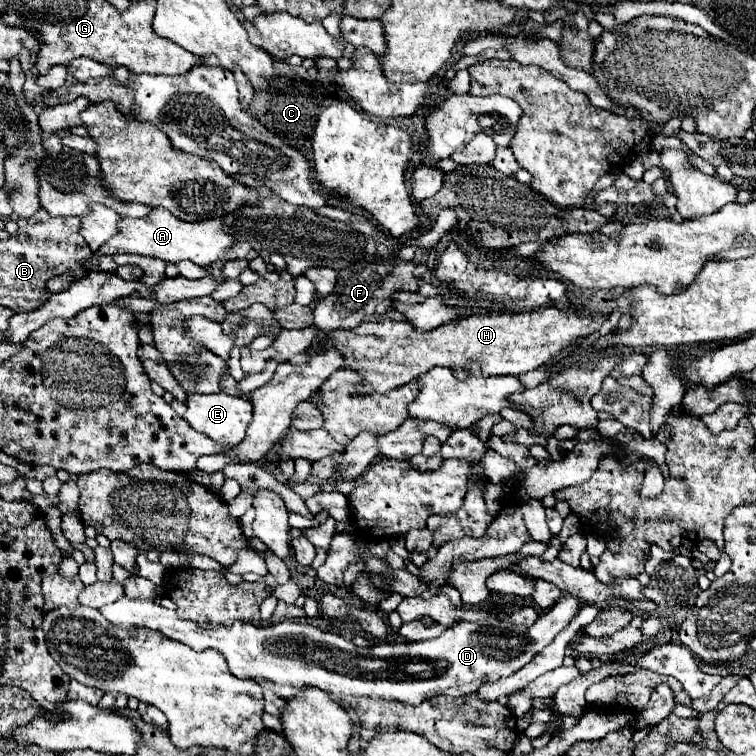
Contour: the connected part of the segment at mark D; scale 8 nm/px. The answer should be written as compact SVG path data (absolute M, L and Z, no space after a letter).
M564 594L552 608L548 608L548 612L542 612L536 620L534 626L530 628L522 628L516 626L508 620L500 620L496 616L486 618L484 624L480 622L460 622L452 628L448 628L446 632L442 632L442 636L432 638L432 640L424 640L424 642L402 642L402 644L378 644L372 648L358 648L352 640L342 638L340 634L334 632L324 632L320 628L314 628L310 624L304 622L280 622L274 626L254 626L254 624L244 624L244 622L234 622L232 626L216 626L216 628L200 628L196 622L192 620L182 620L176 616L174 610L166 610L164 606L156 604L156 602L146 602L146 600L130 600L130 598L120 598L108 606L102 606L100 612L106 616L106 620L110 620L112 624L118 624L122 628L130 628L130 626L144 626L144 628L152 628L162 632L164 636L178 640L190 648L194 648L196 652L206 650L206 648L214 648L218 650L226 662L230 672L236 678L256 678L260 682L268 682L274 690L276 696L280 698L290 698L298 694L298 688L310 684L316 688L322 688L326 692L332 692L334 702L342 702L348 696L372 696L372 698L384 698L384 700L400 700L400 702L408 702L408 704L420 704L432 696L466 696L476 692L484 682L494 682L502 676L510 676L516 670L524 668L532 656L536 656L544 646L548 646L570 622L572 618L580 612L582 602L580 598L572 596L572 594Z

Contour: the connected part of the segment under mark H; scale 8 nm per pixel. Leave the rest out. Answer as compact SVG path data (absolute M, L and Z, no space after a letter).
M396 292L394 308L402 312L408 322L366 322L354 330L332 332L328 340L328 346L336 346L344 352L346 358L356 360L356 364L352 364L352 370L358 370L364 384L380 394L416 380L418 376L430 372L434 366L448 366L462 378L464 372L470 370L470 364L478 362L484 376L520 376L528 370L540 368L558 352L568 348L574 340L586 338L592 332L600 330L600 326L608 320L606 314L578 316L576 312L564 312L554 306L542 306L530 312L476 314L462 318L464 308L442 302L442 296L424 296L420 292Z

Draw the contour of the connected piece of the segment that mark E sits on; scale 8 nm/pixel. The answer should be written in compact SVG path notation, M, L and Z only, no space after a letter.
M224 392L218 394L194 394L188 396L186 400L186 414L184 420L196 430L202 432L206 436L210 436L212 440L220 440L224 444L240 444L240 440L246 438L246 428L252 420L252 404L244 398L236 398Z

